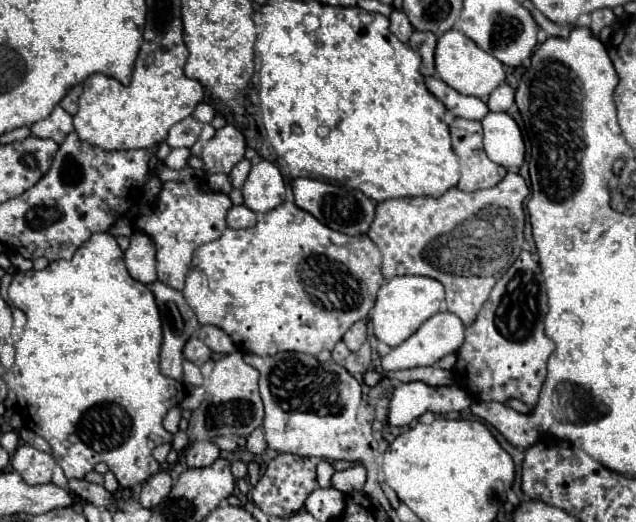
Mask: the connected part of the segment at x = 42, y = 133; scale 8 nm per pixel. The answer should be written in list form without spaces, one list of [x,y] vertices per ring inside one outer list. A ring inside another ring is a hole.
[[[57,106],[47,118],[43,118],[31,126],[33,136],[51,138],[57,144],[61,144],[69,132],[73,132],[73,122],[71,122],[71,116],[61,106]]]

